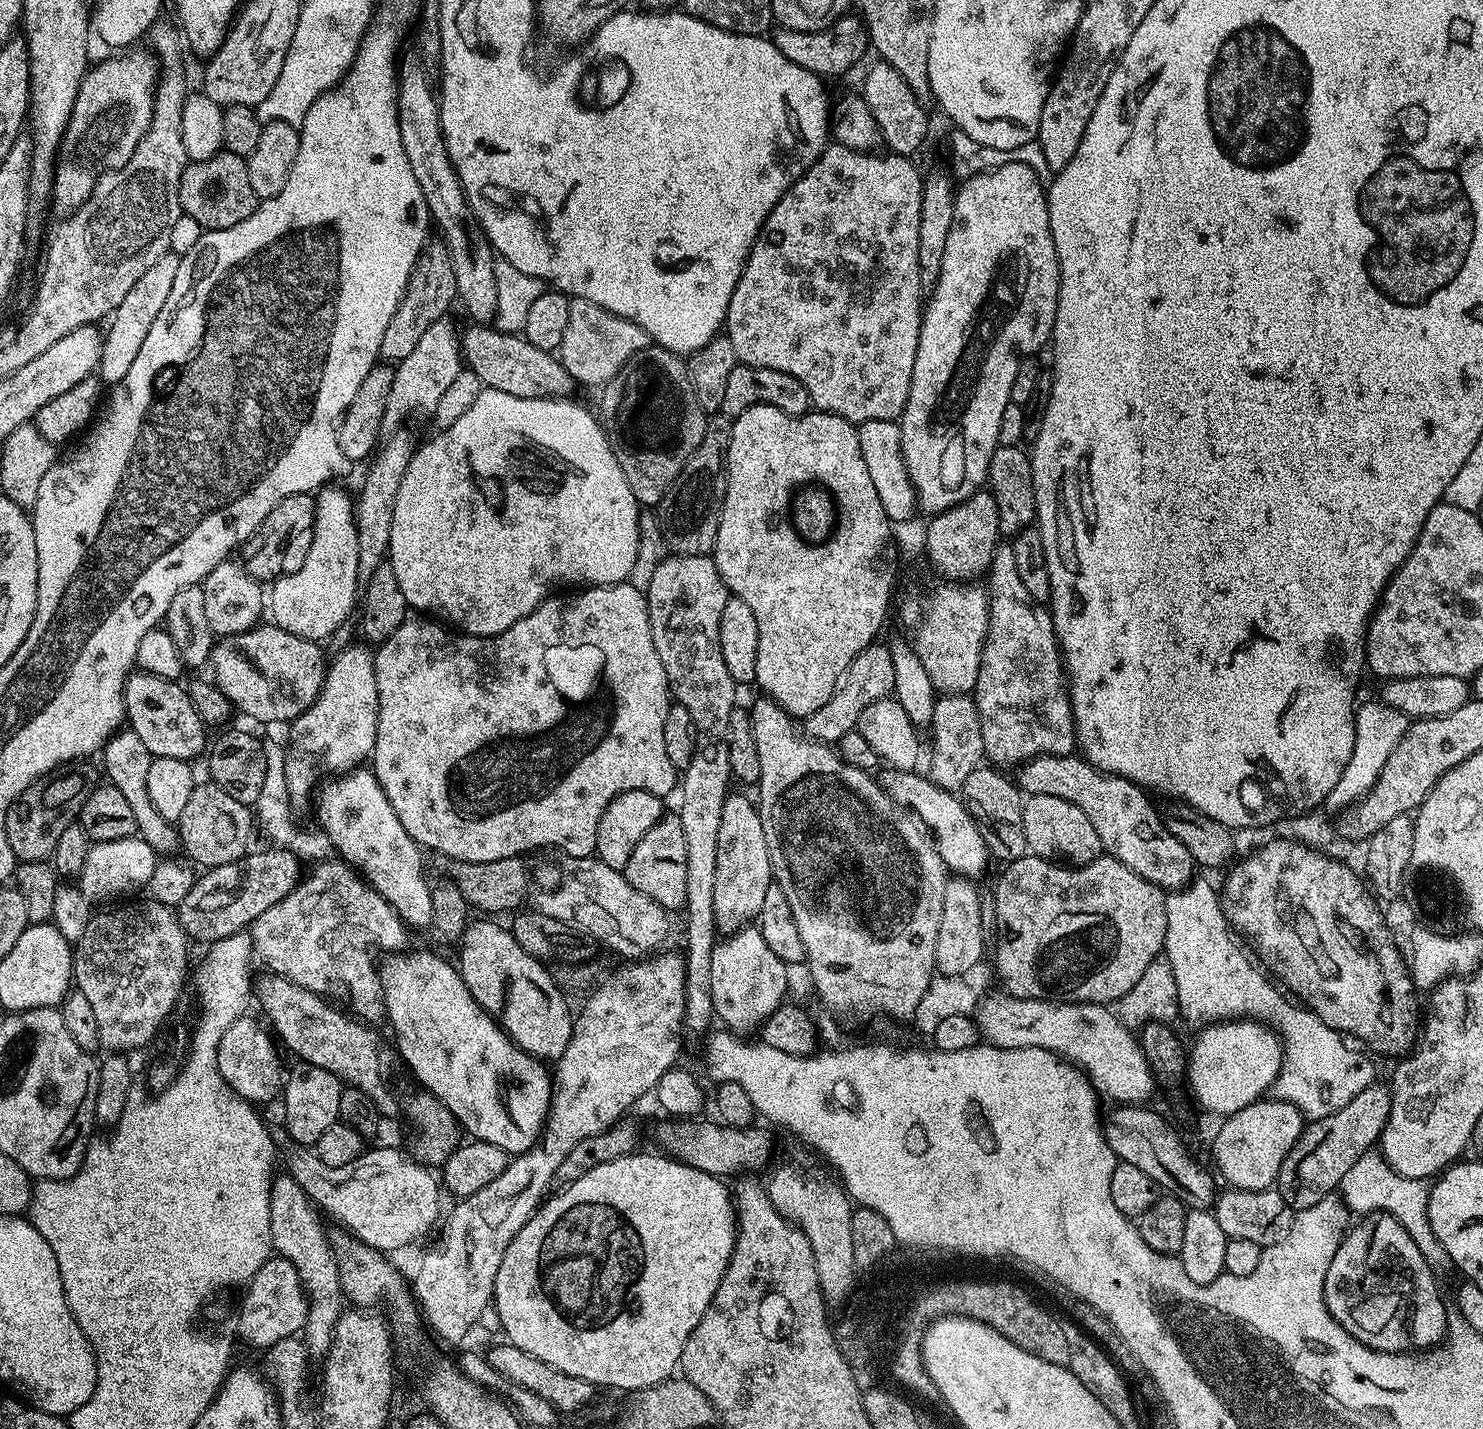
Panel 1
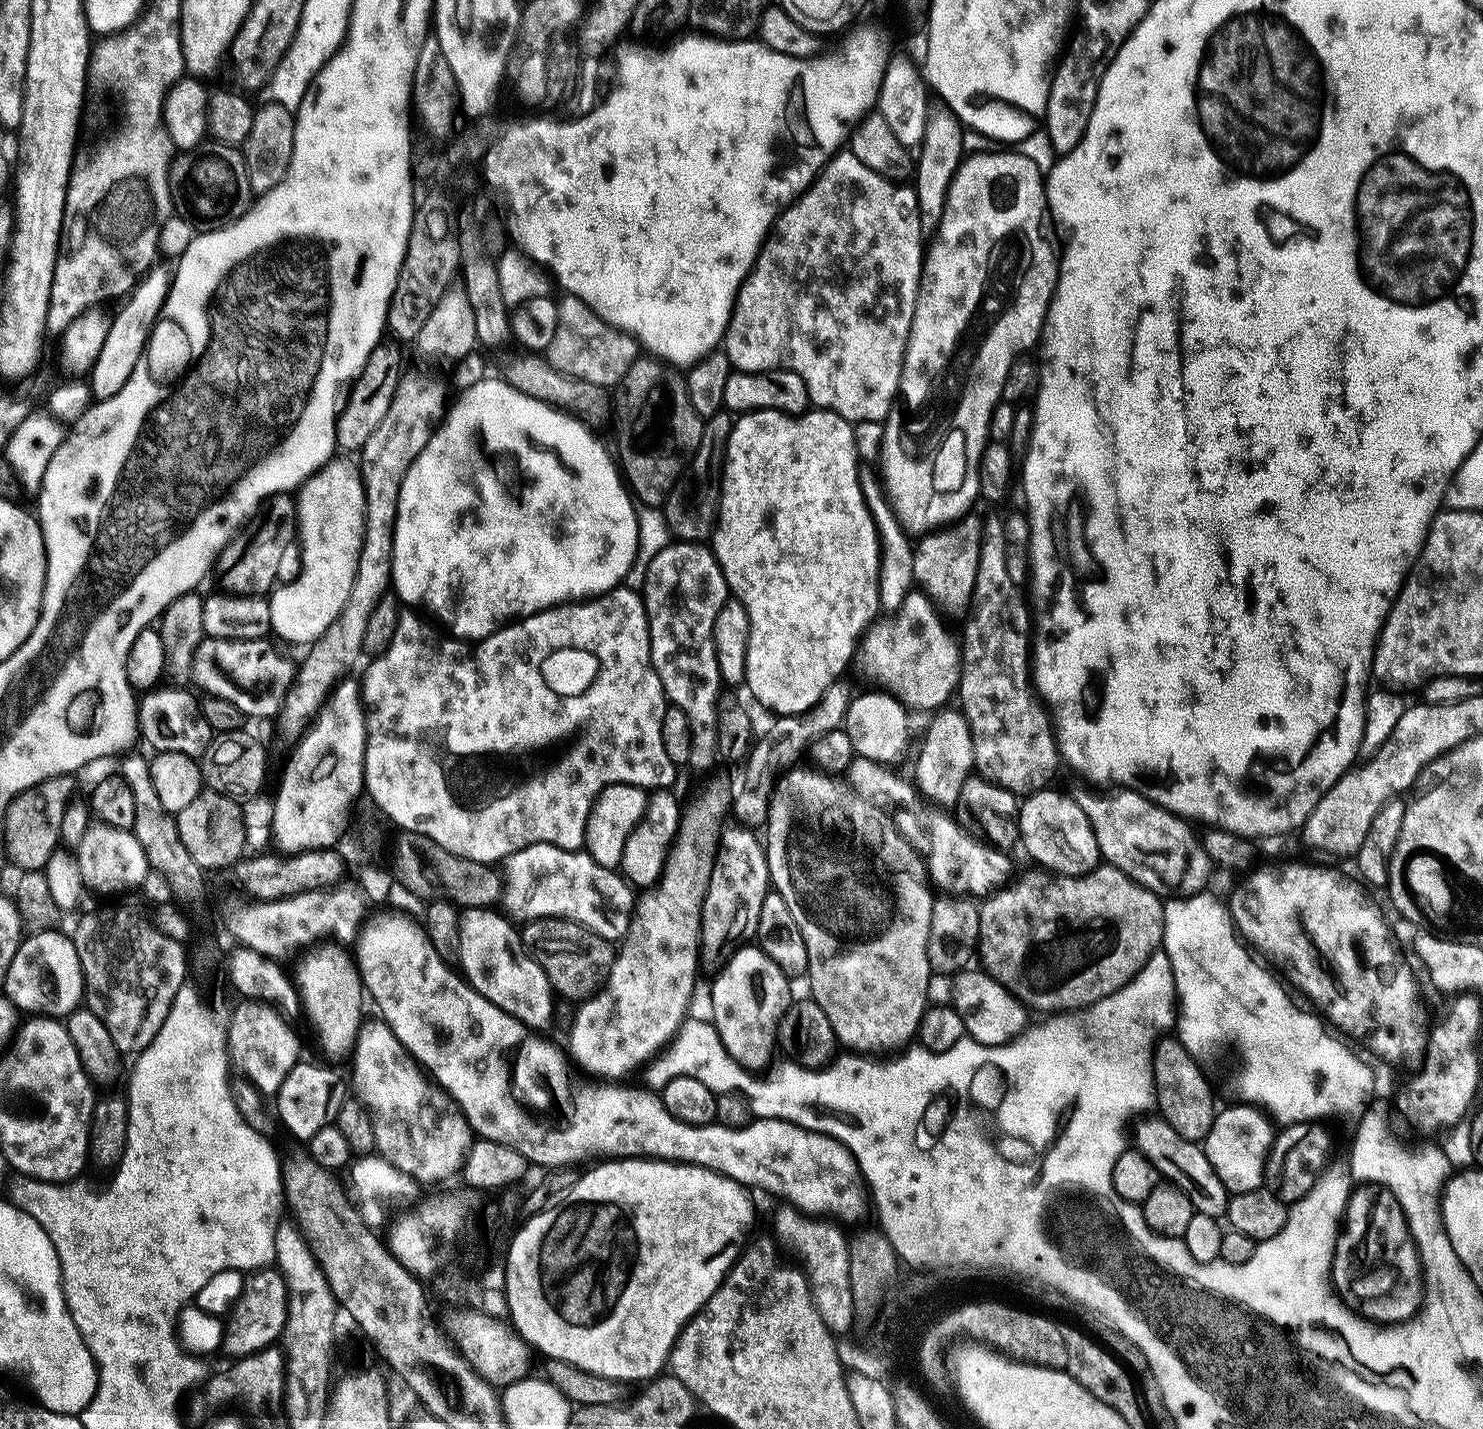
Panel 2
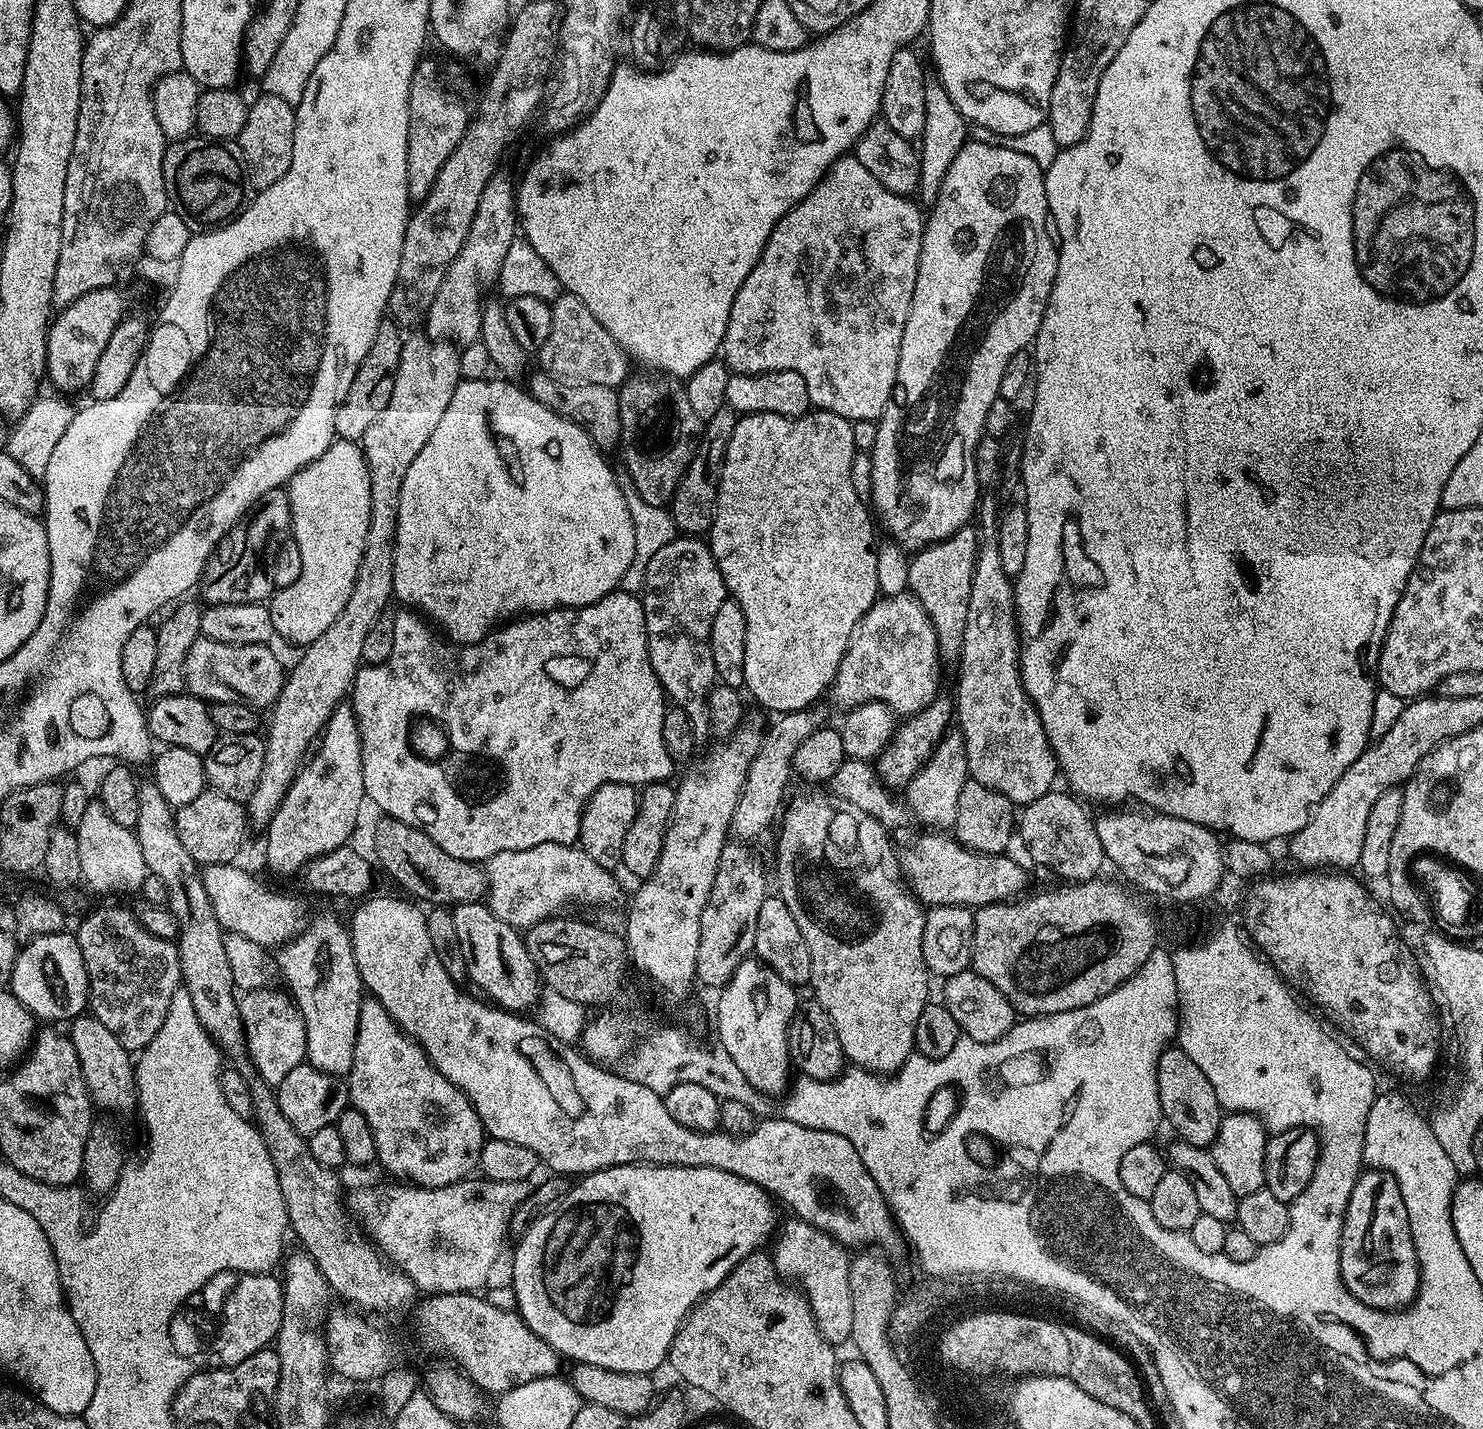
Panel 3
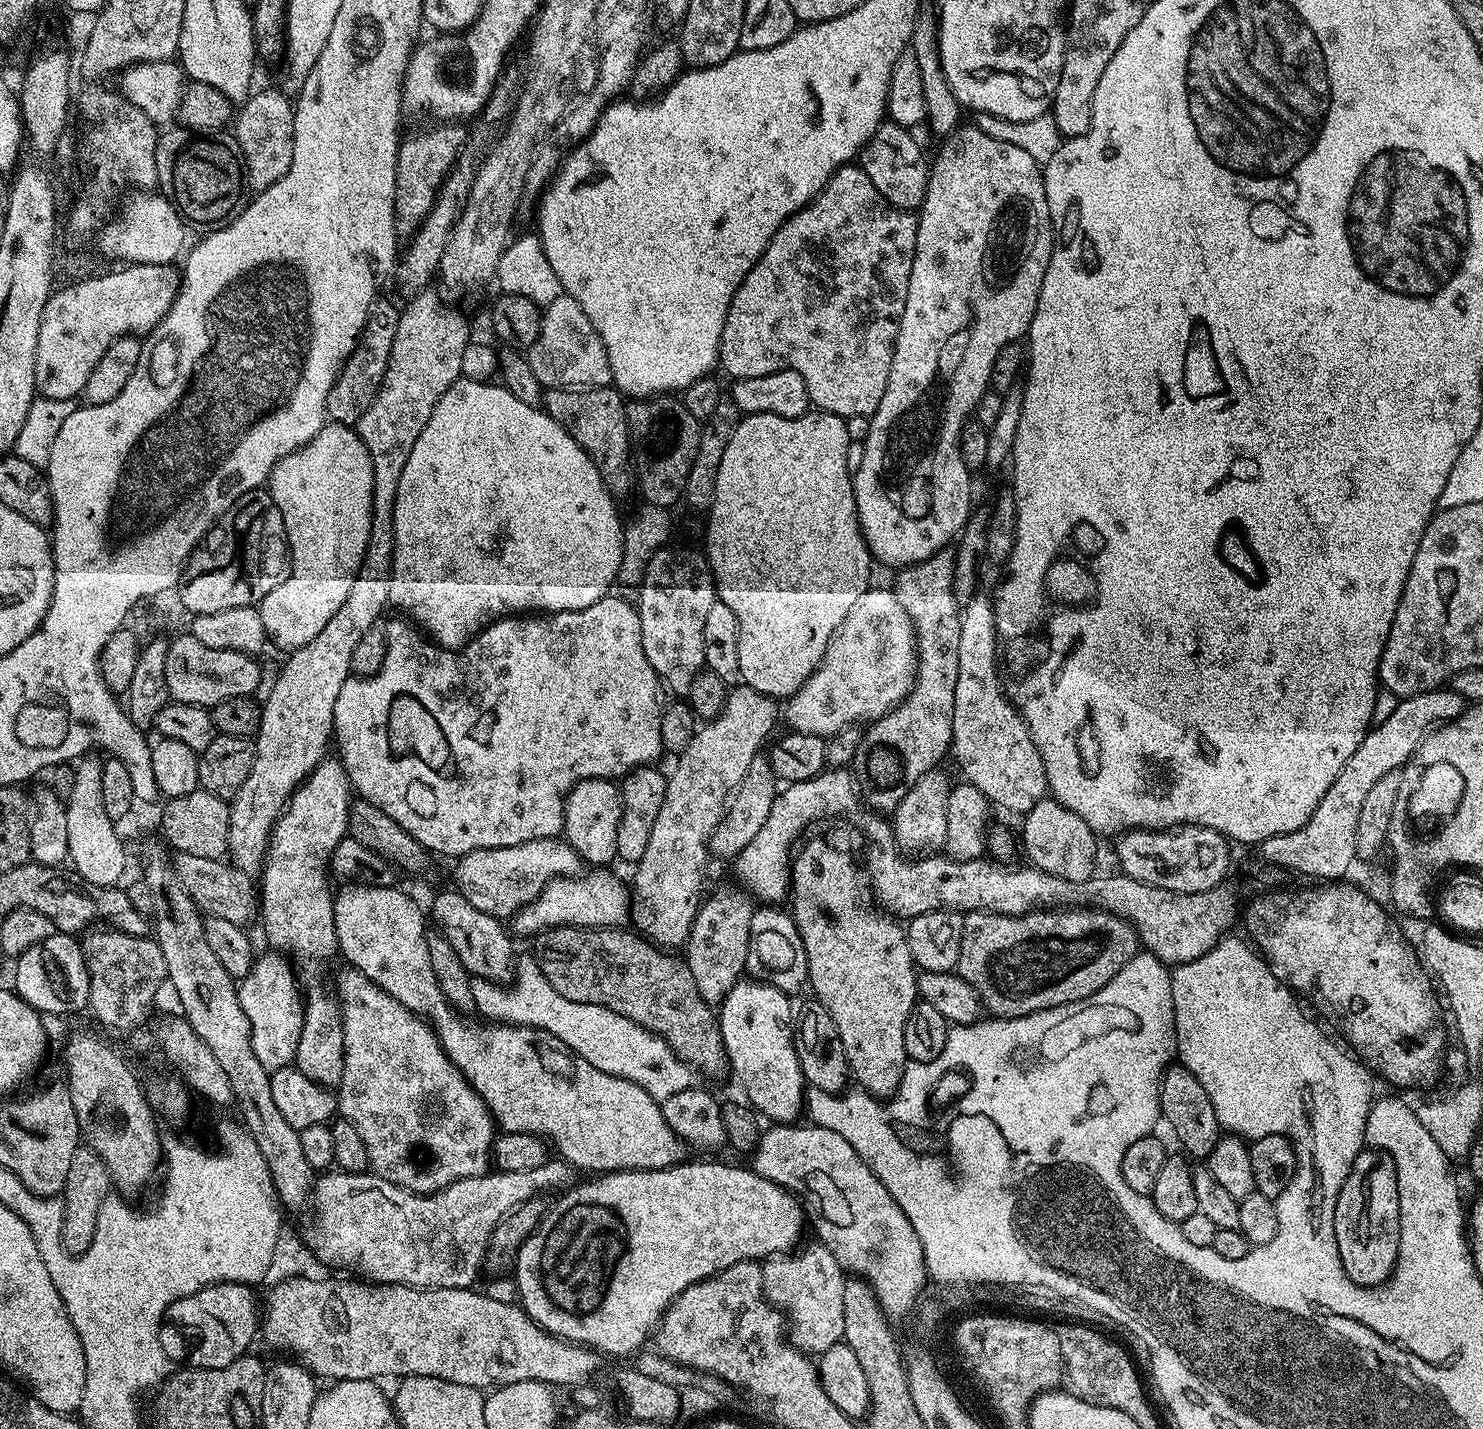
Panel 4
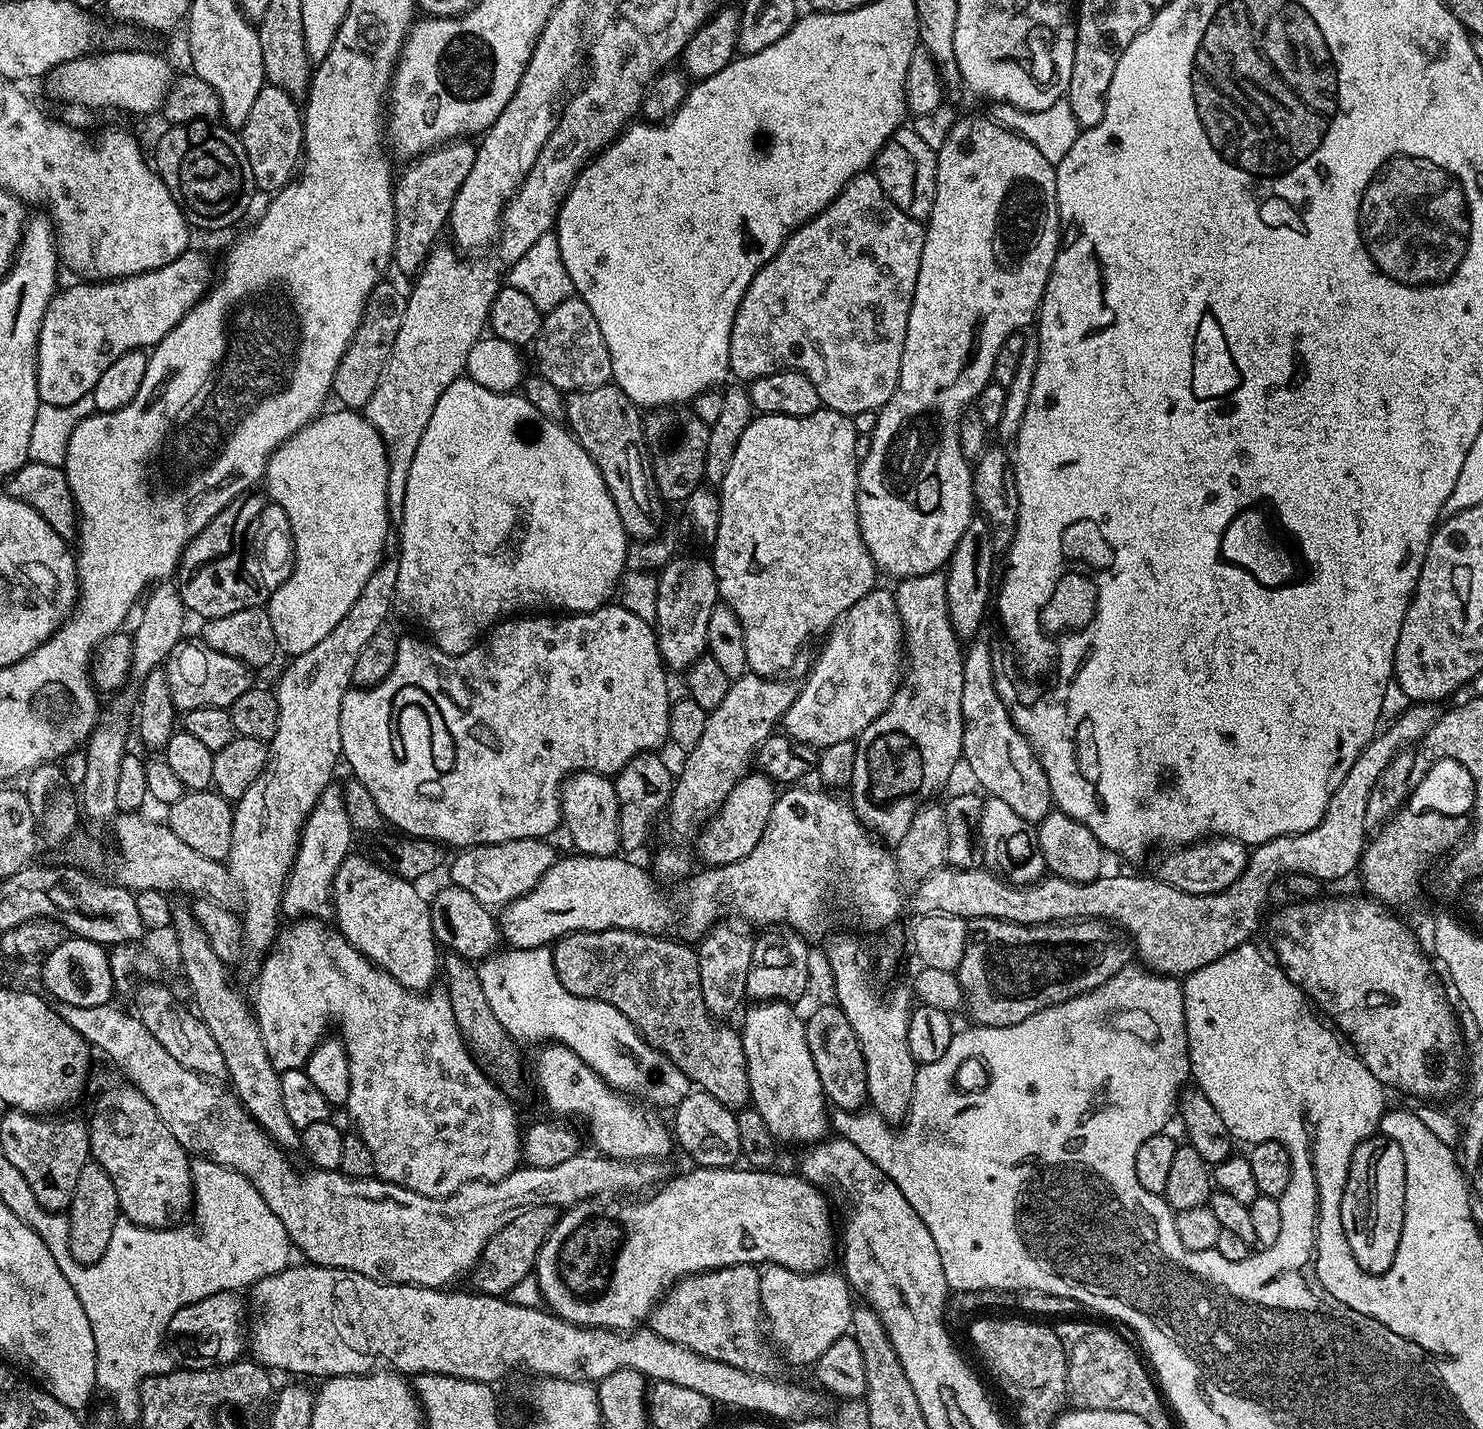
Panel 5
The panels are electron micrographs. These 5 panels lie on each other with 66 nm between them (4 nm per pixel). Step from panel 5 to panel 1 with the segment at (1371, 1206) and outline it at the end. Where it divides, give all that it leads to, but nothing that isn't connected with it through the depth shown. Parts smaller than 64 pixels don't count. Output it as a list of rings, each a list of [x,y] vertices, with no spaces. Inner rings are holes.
[[[1370,1212],[1361,1220],[1364,1221],[1357,1226],[1356,1232],[1349,1231],[1345,1235],[1330,1262],[1330,1270],[1326,1270],[1324,1301],[1328,1313],[1340,1324],[1351,1326],[1352,1336],[1376,1352],[1411,1353],[1437,1347],[1448,1331],[1450,1312],[1444,1309],[1436,1276],[1424,1257],[1425,1249],[1418,1243],[1417,1237],[1388,1212]]]

